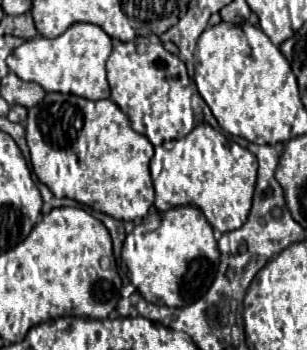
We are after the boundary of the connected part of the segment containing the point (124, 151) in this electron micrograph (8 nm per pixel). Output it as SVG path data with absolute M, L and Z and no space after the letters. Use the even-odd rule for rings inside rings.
M47 94L27 116L27 146L33 172L57 198L73 198L117 220L139 220L153 204L149 160L151 142L137 134L129 118L111 100L87 100L73 94Z

